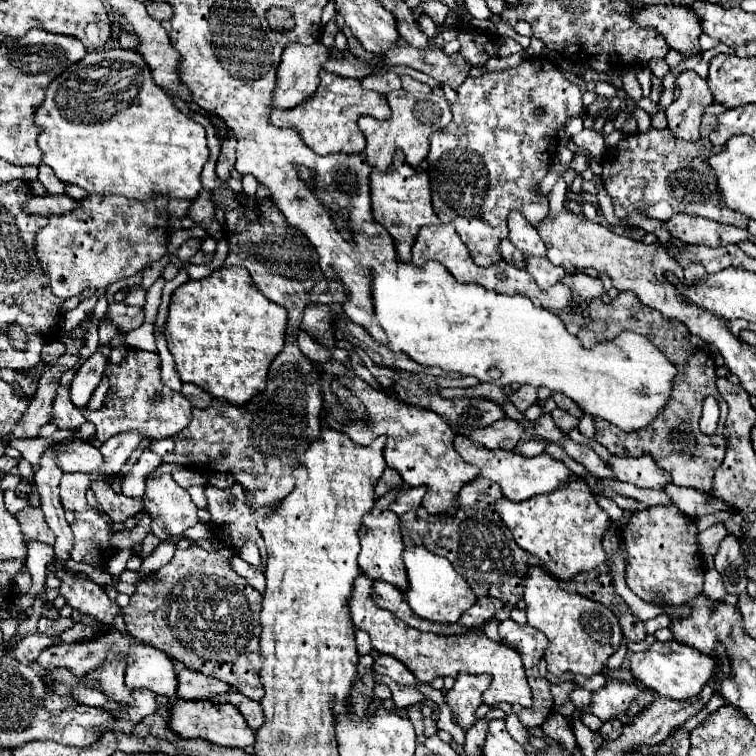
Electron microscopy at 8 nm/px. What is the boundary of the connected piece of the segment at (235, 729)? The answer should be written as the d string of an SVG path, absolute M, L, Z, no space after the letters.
M178 699L178 701L170 703L168 727L174 733L178 733L178 737L184 737L184 739L200 737L200 739L206 739L206 741L212 741L212 743L224 745L224 747L238 747L238 749L254 747L254 731L246 725L242 713L230 703L216 705L208 699L198 699L198 701Z

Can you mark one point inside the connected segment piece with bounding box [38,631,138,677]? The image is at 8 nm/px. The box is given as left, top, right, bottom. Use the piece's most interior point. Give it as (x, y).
(79, 658)

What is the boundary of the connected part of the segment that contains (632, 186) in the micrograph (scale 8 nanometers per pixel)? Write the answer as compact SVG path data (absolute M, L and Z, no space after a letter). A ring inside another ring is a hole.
M706 115L701 128L701 137L697 142L676 139L670 129L650 129L648 133L626 135L614 149L602 155L602 183L612 199L622 197L622 205L616 205L616 217L624 219L632 211L642 211L644 205L652 205L656 201L668 201L676 213L706 217L724 225L748 227L748 219L740 213L730 211L720 203L720 189L714 177L714 169L708 165L708 157L714 157L718 151L712 149L709 134L716 127L716 117ZM656 141L666 141L658 143Z

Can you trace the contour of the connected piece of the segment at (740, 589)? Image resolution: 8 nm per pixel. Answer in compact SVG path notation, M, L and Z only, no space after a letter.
M728 533L726 541L722 541L716 557L714 557L714 567L722 575L726 591L740 595L746 591L746 573L742 569L742 551L740 551L740 541L736 535Z

